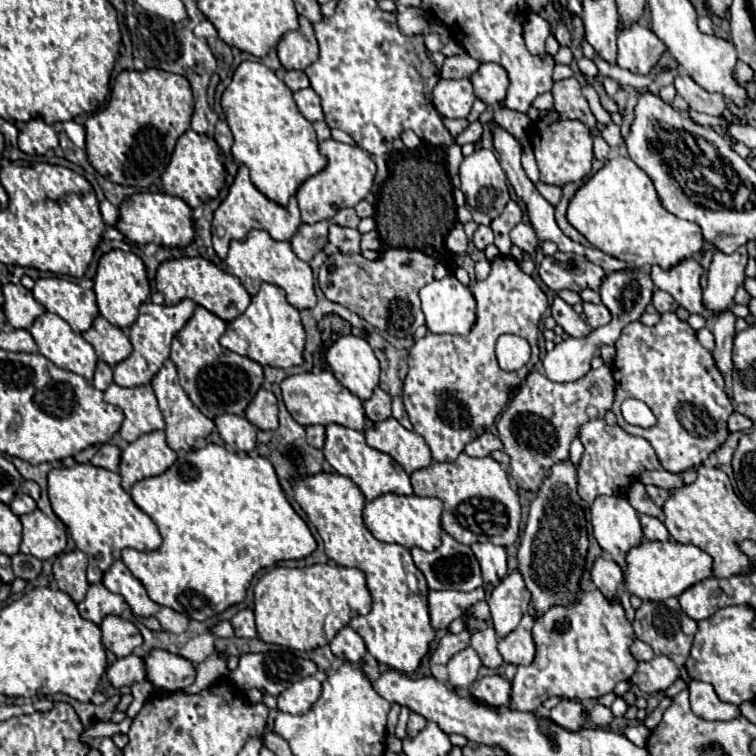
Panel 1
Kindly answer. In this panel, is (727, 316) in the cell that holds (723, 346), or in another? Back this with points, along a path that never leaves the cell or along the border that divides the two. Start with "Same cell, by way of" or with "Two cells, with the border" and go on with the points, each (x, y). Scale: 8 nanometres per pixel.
Same cell, by way of (719, 344)

